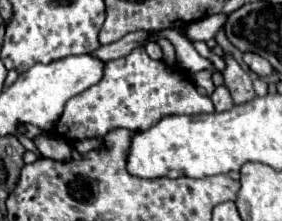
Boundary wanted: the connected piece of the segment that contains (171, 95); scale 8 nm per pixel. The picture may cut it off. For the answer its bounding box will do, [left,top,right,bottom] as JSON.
[54,48,214,142]

